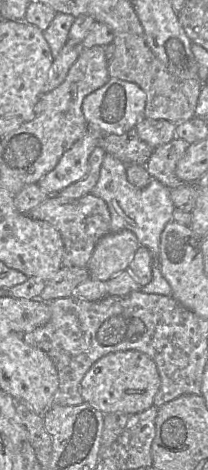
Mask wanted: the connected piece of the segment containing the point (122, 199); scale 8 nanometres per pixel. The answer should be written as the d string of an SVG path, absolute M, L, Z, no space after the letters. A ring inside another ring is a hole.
M106 153L100 168L99 179L90 193L103 199L107 204L111 216L110 233L122 230L133 232L138 239L139 247L146 247L154 256L152 280L140 291L145 294L172 296L171 286L162 276L157 261L160 236L165 226L173 221L175 207L170 198L171 189L152 177L145 188L139 189L127 180L126 167L126 164Z

